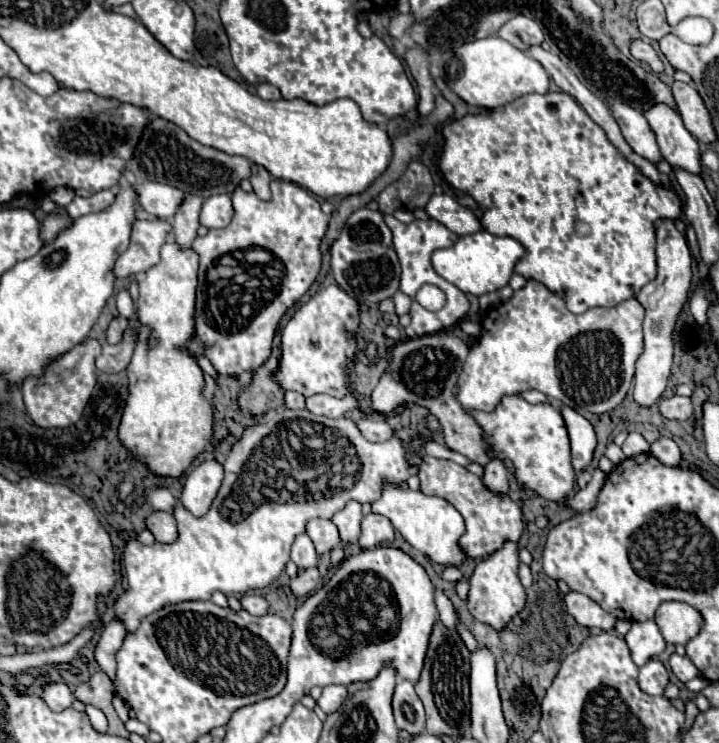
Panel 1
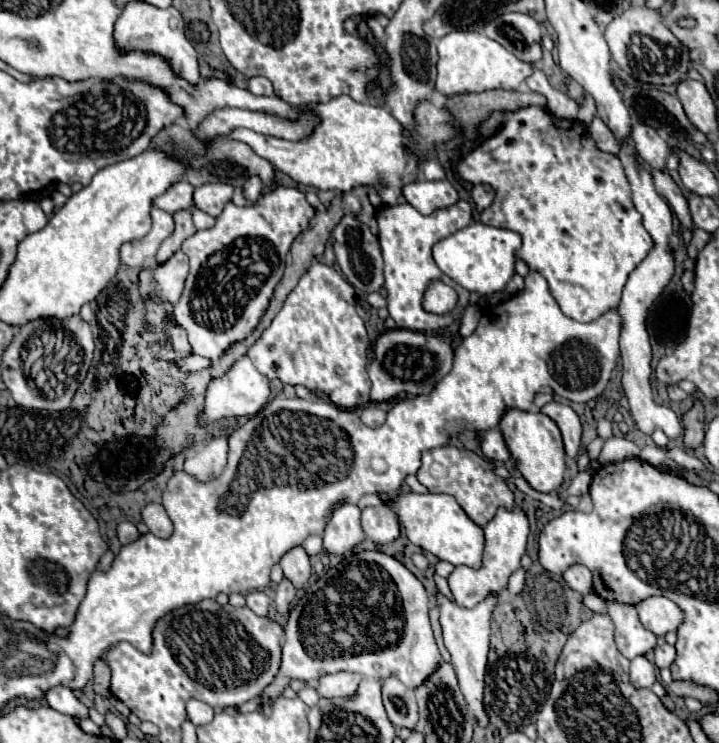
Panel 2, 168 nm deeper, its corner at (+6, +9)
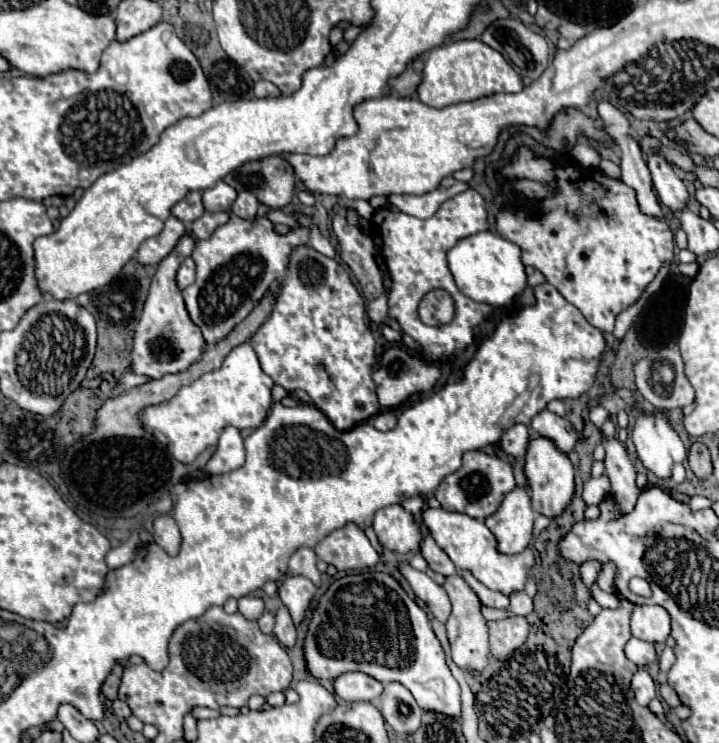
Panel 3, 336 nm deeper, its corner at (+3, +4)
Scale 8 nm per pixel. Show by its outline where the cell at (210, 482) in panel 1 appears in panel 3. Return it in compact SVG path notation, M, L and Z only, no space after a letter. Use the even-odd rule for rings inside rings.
M224 427L218 449L212 455L212 459L206 465L206 473L218 475L218 473L230 473L246 461L246 451L244 451L244 441L242 435L236 427Z

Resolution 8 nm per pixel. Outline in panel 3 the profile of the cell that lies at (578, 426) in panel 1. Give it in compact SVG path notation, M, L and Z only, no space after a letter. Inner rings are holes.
M548 409L540 411L532 419L530 429L534 431L536 437L550 439L564 453L568 453L576 445L576 441L578 441L578 433L574 431L572 423L568 419L564 419L564 417L558 417L558 415L550 413Z

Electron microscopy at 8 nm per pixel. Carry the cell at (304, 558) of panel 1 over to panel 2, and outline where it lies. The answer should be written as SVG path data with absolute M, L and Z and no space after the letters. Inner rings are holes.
M295 546L291 548L283 558L281 558L281 566L285 572L285 578L289 578L295 588L301 588L309 576L311 576L311 562L309 562L309 554L303 550L303 546Z

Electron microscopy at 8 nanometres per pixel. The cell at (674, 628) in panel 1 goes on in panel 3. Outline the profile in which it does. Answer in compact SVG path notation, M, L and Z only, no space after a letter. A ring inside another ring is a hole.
M642 605L634 607L630 619L632 637L648 641L648 643L662 643L670 635L670 615L664 607L658 605Z

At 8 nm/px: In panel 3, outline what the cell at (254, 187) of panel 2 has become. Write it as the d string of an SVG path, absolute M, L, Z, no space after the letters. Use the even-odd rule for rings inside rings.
M242 191L238 193L238 199L232 205L232 213L242 217L242 219L254 219L258 211L258 201L250 191Z

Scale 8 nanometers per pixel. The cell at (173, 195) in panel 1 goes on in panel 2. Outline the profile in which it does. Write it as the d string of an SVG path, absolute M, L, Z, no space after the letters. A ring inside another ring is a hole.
M179 180L175 182L175 186L169 186L169 190L165 194L161 194L159 198L155 198L153 206L173 214L181 208L191 208L193 206L193 186L187 180Z

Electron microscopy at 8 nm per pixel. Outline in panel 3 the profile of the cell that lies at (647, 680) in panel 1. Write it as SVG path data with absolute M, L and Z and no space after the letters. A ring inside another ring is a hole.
M644 669L636 671L636 675L632 677L632 689L634 689L636 701L644 707L656 697L656 683L652 681L652 677Z

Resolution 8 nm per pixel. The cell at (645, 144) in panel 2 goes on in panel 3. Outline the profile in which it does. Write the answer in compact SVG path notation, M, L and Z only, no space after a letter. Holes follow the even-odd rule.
M648 155L648 169L658 201L678 217L678 213L682 213L688 203L688 191L684 183L676 177L674 169L660 155Z

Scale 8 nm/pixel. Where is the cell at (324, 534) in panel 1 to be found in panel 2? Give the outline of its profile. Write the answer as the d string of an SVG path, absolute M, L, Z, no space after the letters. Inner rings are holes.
M311 534L311 536L303 542L303 548L307 550L309 556L321 554L321 552L323 552L323 536L321 536L321 534Z

